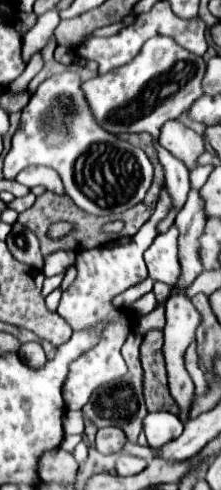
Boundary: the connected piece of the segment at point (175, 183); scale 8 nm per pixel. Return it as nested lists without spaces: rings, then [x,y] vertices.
[[[160,149],[158,151],[158,159],[164,165],[164,171],[166,171],[166,191],[170,195],[170,199],[172,199],[170,213],[156,227],[158,235],[162,235],[162,233],[166,233],[172,227],[176,215],[180,213],[180,209],[182,209],[182,205],[186,201],[186,195],[190,191],[190,181],[188,181],[190,171],[186,169],[186,165],[182,161],[174,159],[168,151],[162,151]]]

